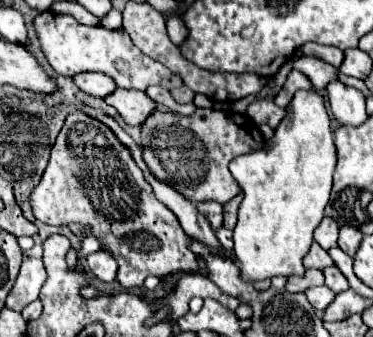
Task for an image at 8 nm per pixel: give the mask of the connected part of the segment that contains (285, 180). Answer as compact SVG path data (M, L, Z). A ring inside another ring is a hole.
M300 91L288 105L288 117L276 129L268 149L260 153L248 153L230 163L230 171L242 187L244 201L238 211L238 223L234 227L234 255L242 277L246 281L272 279L276 275L304 275L302 259L310 251L314 241L314 229L324 217L324 207L332 191L332 173L336 169L336 149L330 129L330 119L324 107L324 99L314 91Z

